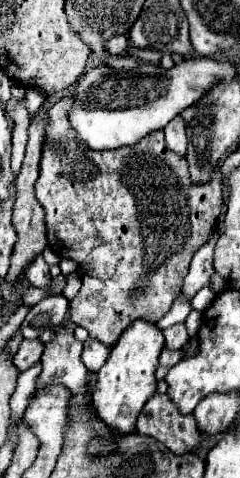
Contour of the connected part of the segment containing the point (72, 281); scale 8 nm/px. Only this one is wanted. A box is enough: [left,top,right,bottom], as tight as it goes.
[62,274,80,300]

